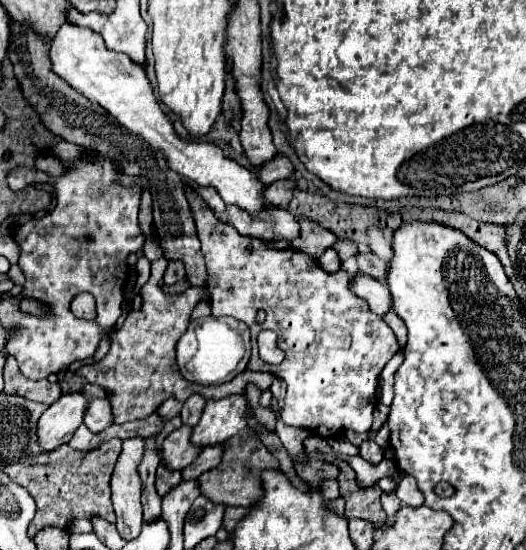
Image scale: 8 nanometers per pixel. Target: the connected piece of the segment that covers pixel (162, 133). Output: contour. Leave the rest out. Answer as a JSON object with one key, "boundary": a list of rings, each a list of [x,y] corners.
{"boundary":[[[76,25],[60,27],[56,39],[50,45],[50,61],[52,69],[68,85],[72,85],[72,89],[80,91],[88,101],[104,107],[112,117],[116,117],[120,125],[142,137],[152,149],[160,151],[172,171],[194,181],[200,187],[214,187],[224,199],[224,203],[238,205],[250,215],[264,211],[266,185],[260,183],[256,175],[252,175],[246,167],[228,159],[216,143],[182,139],[176,133],[170,117],[162,111],[146,71],[138,63],[134,63],[128,55],[108,49],[104,39],[100,39],[96,31]]]}

